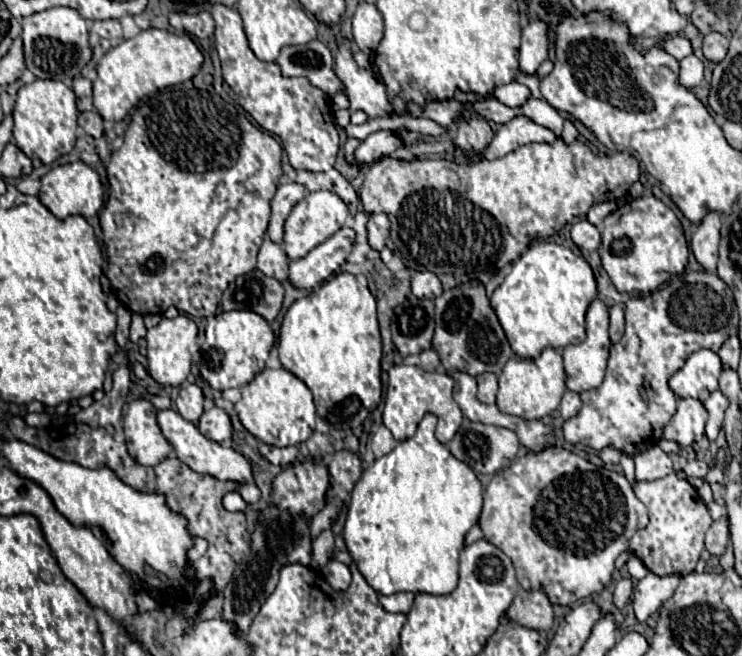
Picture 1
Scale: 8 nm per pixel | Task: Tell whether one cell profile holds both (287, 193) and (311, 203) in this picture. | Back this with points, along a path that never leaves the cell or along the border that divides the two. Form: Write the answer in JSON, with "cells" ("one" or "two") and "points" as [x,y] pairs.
{"cells":"two","points":[[283,245],[286,218],[290,215],[292,208],[302,200],[307,191]]}

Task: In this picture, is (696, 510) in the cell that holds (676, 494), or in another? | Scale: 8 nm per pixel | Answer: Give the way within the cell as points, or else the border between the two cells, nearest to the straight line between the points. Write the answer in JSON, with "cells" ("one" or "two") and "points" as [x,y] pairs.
{"cells":"one","points":[[668,505],[688,515]]}

